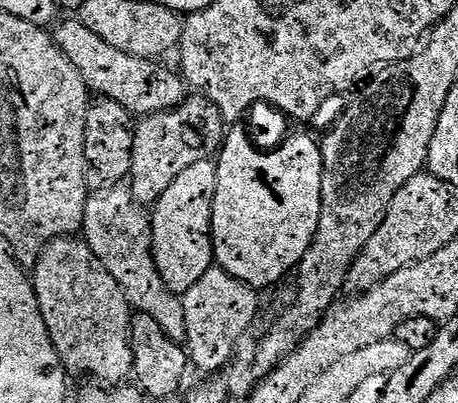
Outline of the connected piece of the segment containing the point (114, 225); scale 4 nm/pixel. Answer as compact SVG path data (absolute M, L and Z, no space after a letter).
M128 186L105 188L89 195L84 211L82 239L94 250L96 257L110 270L114 282L124 291L129 305L136 312L150 314L172 340L186 341L184 301L168 289L158 274L152 253L152 218L149 209L133 198Z

